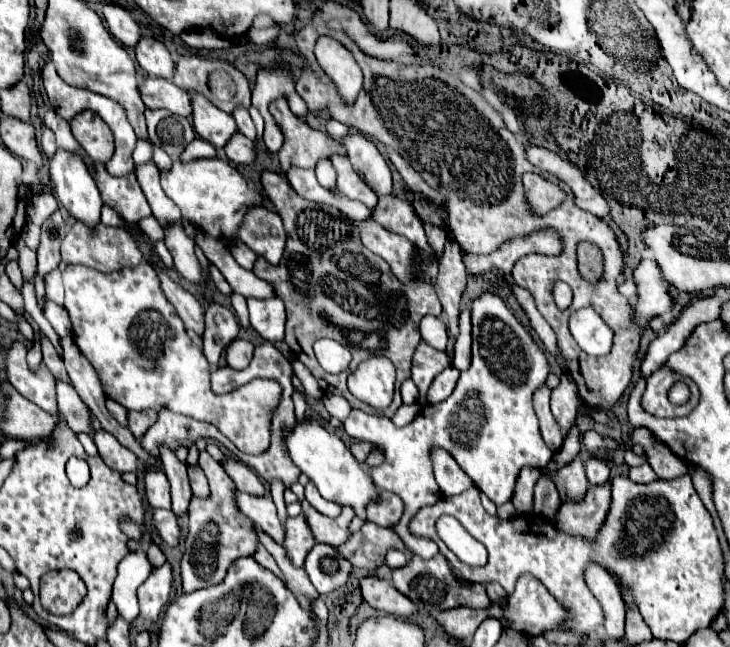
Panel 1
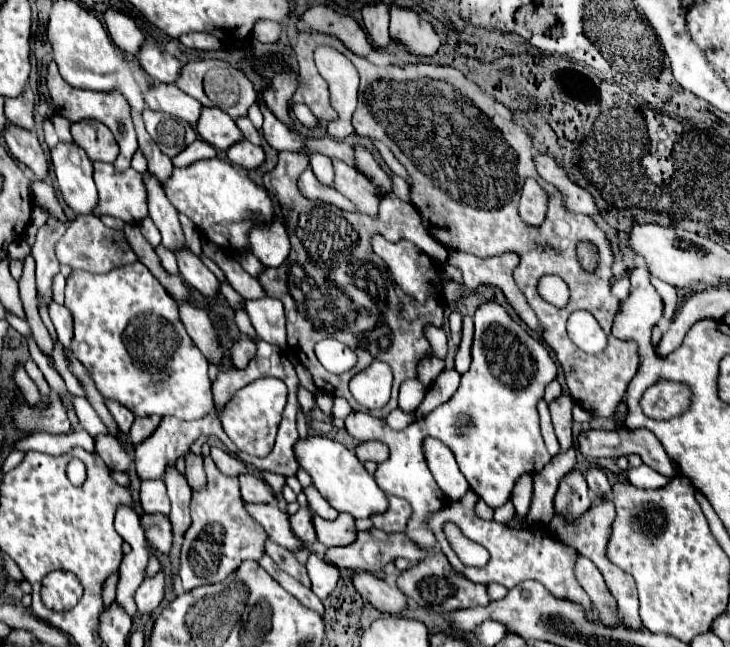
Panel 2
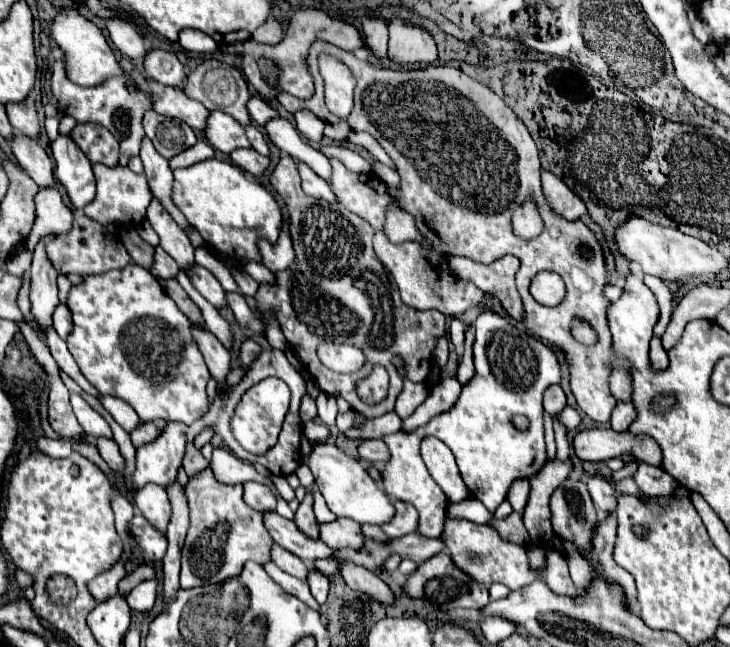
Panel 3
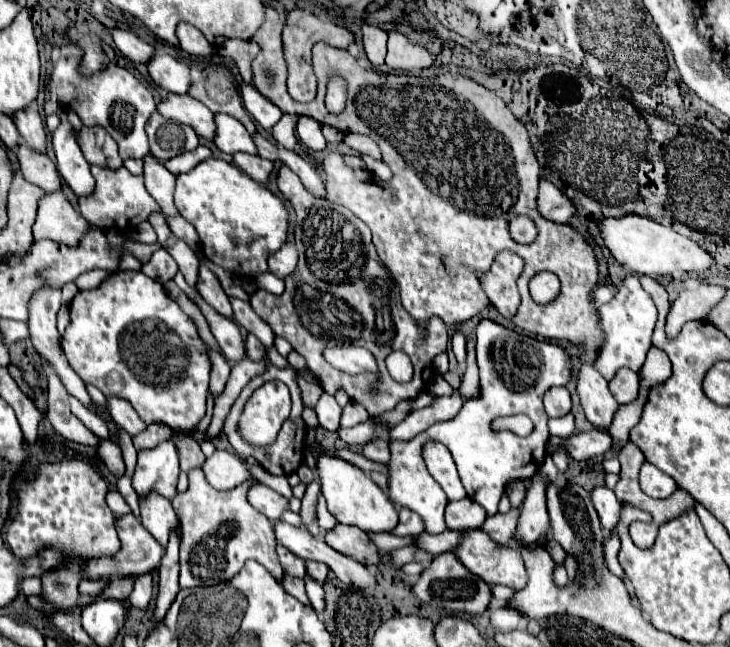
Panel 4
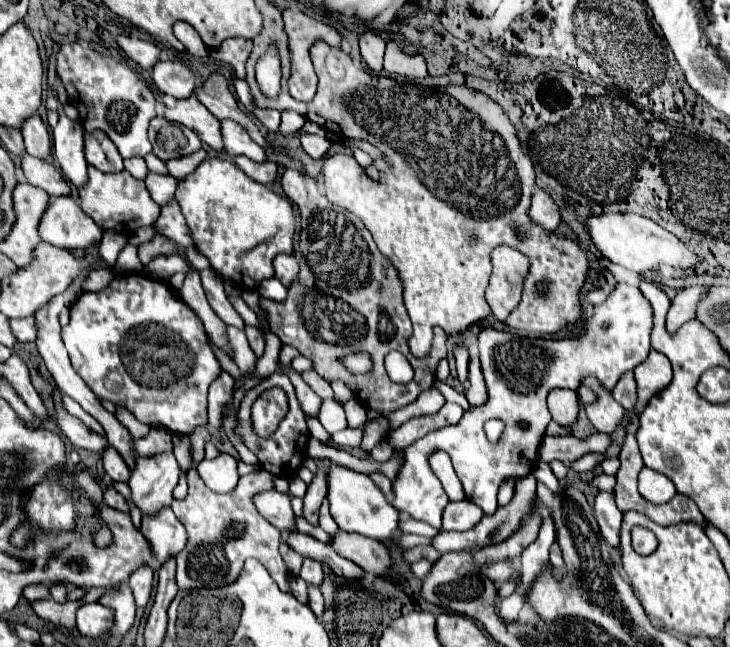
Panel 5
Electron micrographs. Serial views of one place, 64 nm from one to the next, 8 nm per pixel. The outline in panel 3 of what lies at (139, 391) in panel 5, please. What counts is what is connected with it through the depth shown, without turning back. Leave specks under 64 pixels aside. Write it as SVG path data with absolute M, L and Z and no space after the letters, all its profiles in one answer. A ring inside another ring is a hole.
M128 264L122 270L86 276L82 284L72 286L68 308L74 326L66 338L66 346L84 378L94 384L102 396L110 394L126 400L142 422L162 418L166 422L192 424L208 412L208 368L196 342L192 342L192 322L178 310L174 300L166 296L160 282L146 268Z

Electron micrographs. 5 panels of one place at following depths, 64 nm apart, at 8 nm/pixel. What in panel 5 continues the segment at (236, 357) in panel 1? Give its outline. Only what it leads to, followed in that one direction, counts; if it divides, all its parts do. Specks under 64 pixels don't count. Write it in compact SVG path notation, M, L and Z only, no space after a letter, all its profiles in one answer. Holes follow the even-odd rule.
M248 326L246 336L248 336L248 342L250 342L254 354L260 358L264 352L264 326Z

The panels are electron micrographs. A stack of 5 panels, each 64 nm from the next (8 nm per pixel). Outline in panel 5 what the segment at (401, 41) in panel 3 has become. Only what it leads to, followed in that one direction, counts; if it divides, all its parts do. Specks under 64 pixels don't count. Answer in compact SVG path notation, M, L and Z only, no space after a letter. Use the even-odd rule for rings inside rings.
M390 42L386 48L384 72L390 76L404 76L404 78L424 78L428 74L426 60L422 56L408 56L394 42Z

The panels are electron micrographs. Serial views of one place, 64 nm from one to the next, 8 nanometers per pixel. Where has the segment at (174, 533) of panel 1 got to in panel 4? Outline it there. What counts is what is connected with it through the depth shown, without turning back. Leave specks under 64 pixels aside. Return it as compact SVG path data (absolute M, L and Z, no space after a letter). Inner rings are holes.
M126 514L126 516L116 518L114 524L116 524L116 532L118 532L118 538L120 538L120 544L122 544L118 554L114 554L112 558L92 558L92 562L88 562L88 566L84 566L86 578L88 580L126 578L126 576L136 576L136 574L144 574L144 572L152 572L154 568L158 568L160 558L164 554L164 548L152 538L152 534L148 534L148 530L144 530L140 520L134 518L132 514Z

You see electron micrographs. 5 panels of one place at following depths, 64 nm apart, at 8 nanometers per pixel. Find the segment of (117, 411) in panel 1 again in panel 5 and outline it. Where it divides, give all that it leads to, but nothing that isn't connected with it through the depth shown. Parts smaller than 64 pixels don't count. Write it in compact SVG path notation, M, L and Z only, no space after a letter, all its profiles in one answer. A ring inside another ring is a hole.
M118 408L116 412L116 418L130 430L130 434L136 434L136 438L144 438L144 434L148 434L150 426L148 424L142 424L138 422L126 408Z

